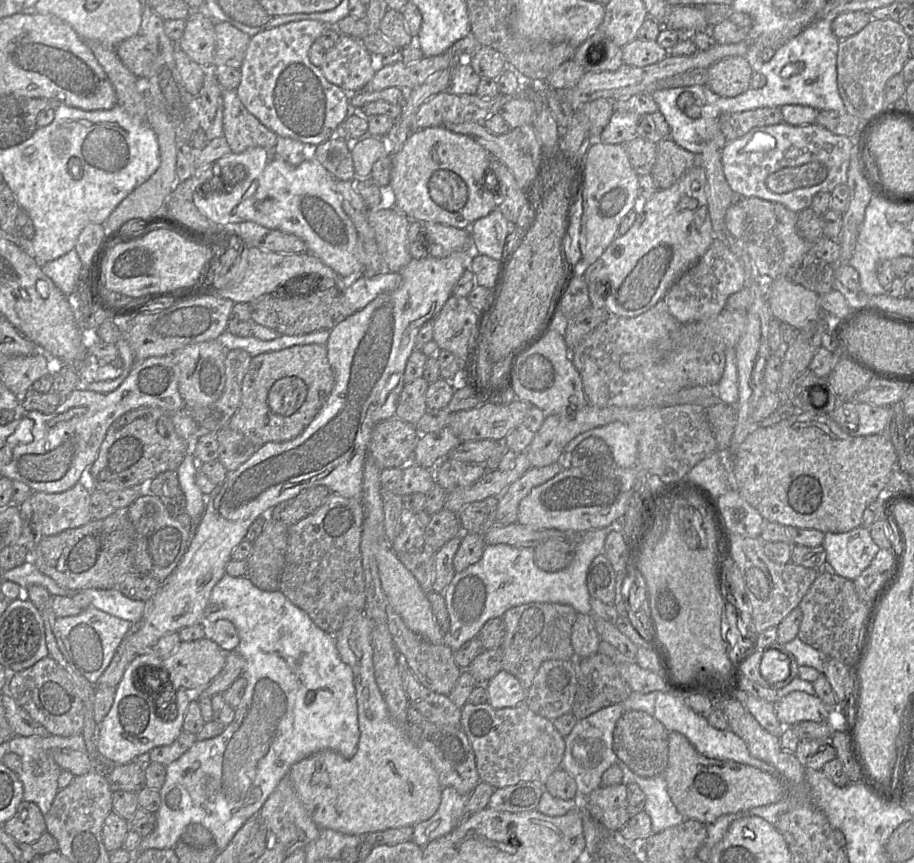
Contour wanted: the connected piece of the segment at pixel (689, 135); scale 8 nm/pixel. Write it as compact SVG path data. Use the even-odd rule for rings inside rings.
M704 85L683 86L660 89L651 93L658 105L658 111L664 116L669 125L669 138L683 149L698 155L709 142L715 142L719 149L727 143L713 112L704 112L697 119L688 117L677 104L677 97L683 92L693 94L696 105L702 107Z

